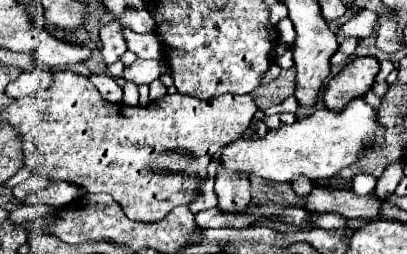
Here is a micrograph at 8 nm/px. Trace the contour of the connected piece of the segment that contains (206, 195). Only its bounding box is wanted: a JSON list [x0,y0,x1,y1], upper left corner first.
[188,146,225,214]

